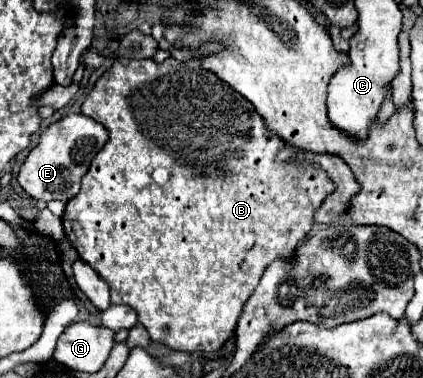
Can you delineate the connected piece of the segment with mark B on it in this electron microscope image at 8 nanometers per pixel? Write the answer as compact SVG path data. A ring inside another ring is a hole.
M171 57L163 63L155 63L153 59L141 59L141 61L131 61L127 65L115 61L113 67L105 75L101 75L93 91L87 95L81 113L105 125L105 129L109 131L109 141L95 155L89 171L83 175L79 195L75 195L65 207L63 227L67 239L77 249L79 257L87 265L91 265L97 271L97 275L109 285L111 303L123 303L137 311L137 319L147 329L151 341L163 343L175 351L191 351L191 353L219 351L223 343L233 335L237 317L243 305L247 303L247 299L251 297L251 293L255 291L265 267L273 259L291 261L295 257L297 247L305 241L307 233L315 223L313 213L321 207L323 199L331 191L335 191L335 183L325 175L325 171L317 171L309 165L299 169L295 165L275 163L275 153L281 147L281 143L275 135L271 135L271 131L267 131L263 117L255 111L255 107L245 97L235 93L227 83L219 81L215 75L201 69L197 59L189 59L185 63Z

